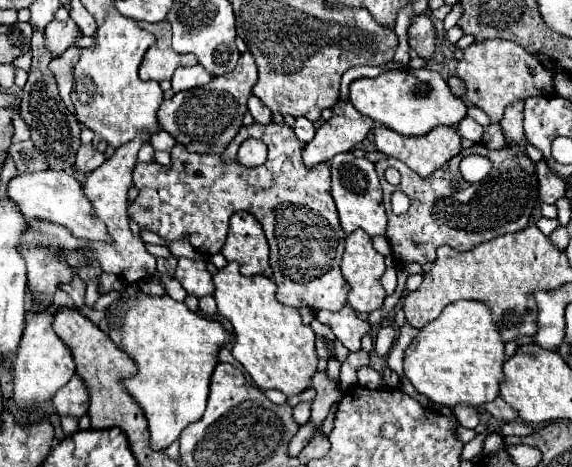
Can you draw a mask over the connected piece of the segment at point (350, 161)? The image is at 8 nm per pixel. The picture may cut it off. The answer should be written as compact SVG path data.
M351 151L339 153L331 159L331 175L333 175L331 195L335 199L343 231L353 233L355 229L363 229L371 237L385 235L387 215L385 215L385 207L383 207L381 185L379 185L373 163L367 161L365 157L355 157Z

